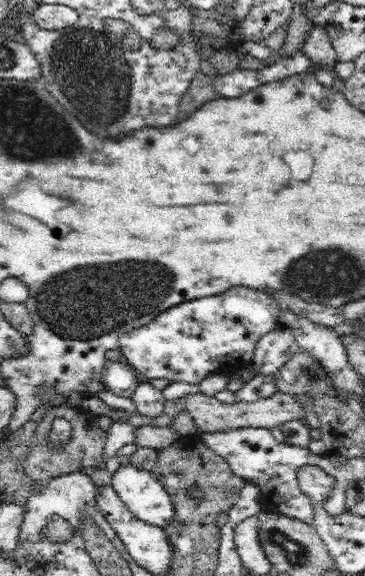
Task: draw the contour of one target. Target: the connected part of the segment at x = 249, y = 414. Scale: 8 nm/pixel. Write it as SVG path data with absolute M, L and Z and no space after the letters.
M276 391L273 396L263 397L254 401L241 401L238 398L233 402L224 403L214 396L205 393L195 392L183 396L185 410L194 418L196 428L203 432L223 432L235 428L268 428L272 429L279 424L285 424L290 420L303 418L303 410L299 402L291 394Z

